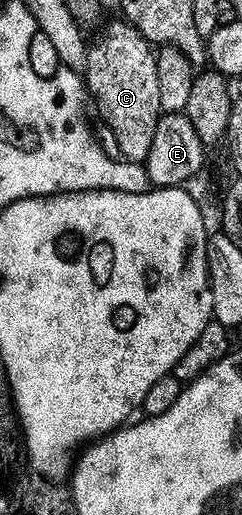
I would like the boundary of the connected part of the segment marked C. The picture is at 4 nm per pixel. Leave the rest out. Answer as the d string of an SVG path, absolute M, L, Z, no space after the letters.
M121 23L121 24L122 25L112 26L110 29L110 34L108 34L107 37L104 38L103 41L100 42L99 45L95 47L95 49L93 46L93 48L89 50L88 56L86 58L86 67L84 70L84 85L85 85L85 88L88 90L89 96L92 98L92 101L93 101L92 96L94 96L94 101L96 104L98 104L98 113L100 116L103 117L104 120L106 120L106 125L108 128L110 128L110 133L112 136L114 136L114 141L116 144L118 144L119 151L122 152L122 153L119 153L121 160L128 161L132 165L140 165L146 162L146 160L148 159L148 155L152 151L152 139L156 139L156 127L158 126L159 123L161 123L162 118L164 116L163 111L162 111L162 104L160 103L160 71L158 70L158 53L156 52L155 46L151 45L150 42L147 41L146 38L143 37L142 34L139 33L138 30L134 28L133 25L129 23Z

